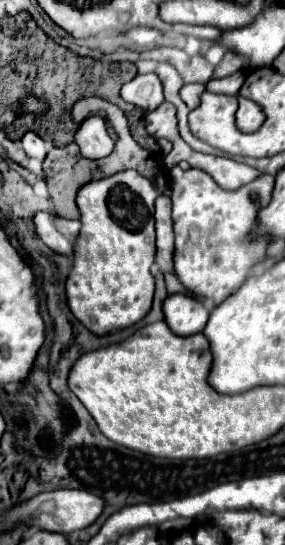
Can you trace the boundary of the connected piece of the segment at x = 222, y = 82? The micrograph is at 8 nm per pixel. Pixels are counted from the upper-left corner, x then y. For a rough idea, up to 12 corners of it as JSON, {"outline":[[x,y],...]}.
{"outline":[[244,74],[214,78],[206,84],[214,94],[238,94]]}

